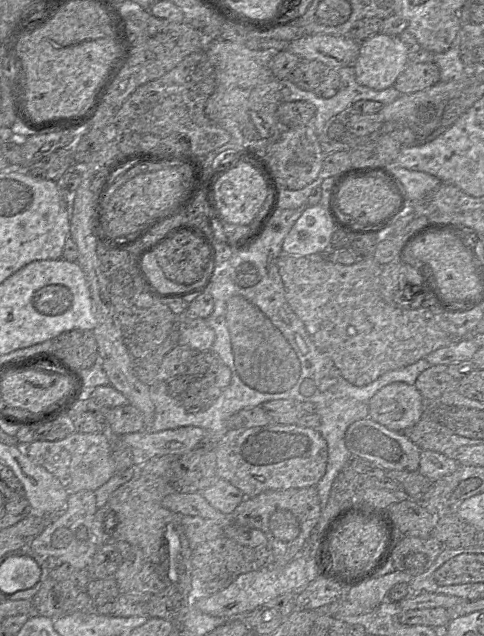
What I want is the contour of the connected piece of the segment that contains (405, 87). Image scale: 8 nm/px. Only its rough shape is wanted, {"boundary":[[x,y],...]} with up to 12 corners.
{"boundary":[[408,63],[394,87],[401,95],[440,81],[434,63]]}

